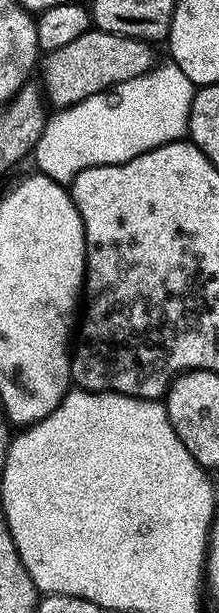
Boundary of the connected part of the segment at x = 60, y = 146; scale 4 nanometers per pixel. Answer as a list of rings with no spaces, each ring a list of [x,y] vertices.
[[[173,64],[155,65],[144,76],[136,76],[136,80],[128,80],[124,84],[116,84],[110,90],[100,92],[96,96],[88,96],[74,106],[67,106],[51,113],[46,120],[46,127],[36,144],[32,155],[37,169],[46,174],[53,182],[69,184],[82,170],[93,166],[118,166],[155,150],[157,146],[167,146],[169,142],[179,141],[187,133],[186,125],[192,108],[196,87],[180,68]]]

